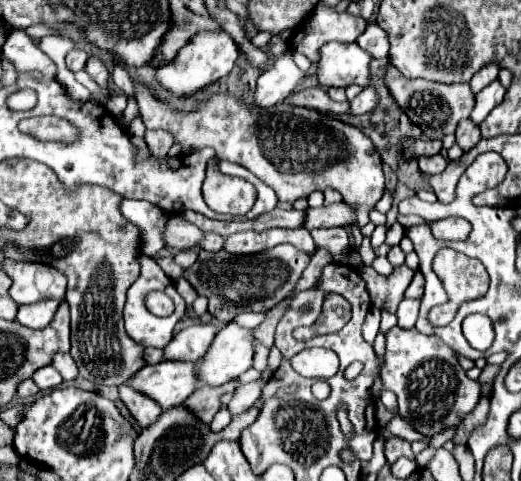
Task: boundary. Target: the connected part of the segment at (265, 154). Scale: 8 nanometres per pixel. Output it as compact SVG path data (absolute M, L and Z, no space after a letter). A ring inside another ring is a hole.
M136 84L136 100L148 130L162 128L172 132L182 146L182 154L208 146L214 148L218 158L242 164L268 184L276 192L278 202L292 204L314 190L334 188L342 194L346 204L355 209L357 224L366 225L369 212L385 192L382 160L372 140L368 140L362 130L322 112L300 106L292 108L288 104L260 110L238 104L234 98L220 94L202 104L196 112L184 114L180 110L170 110L166 104L154 102L150 92L140 84ZM372 190L376 190L376 194L372 194Z

